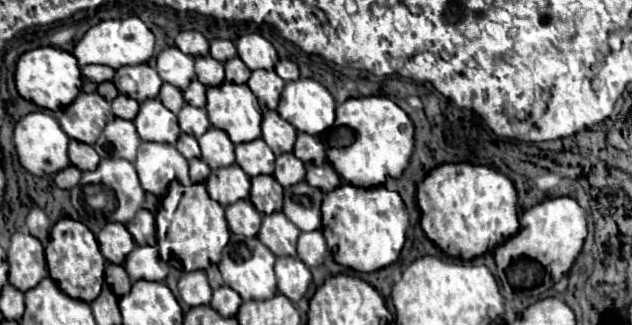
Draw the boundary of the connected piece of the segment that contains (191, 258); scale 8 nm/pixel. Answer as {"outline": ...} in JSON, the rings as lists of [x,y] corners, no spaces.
{"outline":[[[177,180],[170,183],[155,215],[157,246],[160,258],[182,271],[208,269],[220,261],[220,253],[230,239],[220,203],[210,199],[205,183],[183,186]]]}

